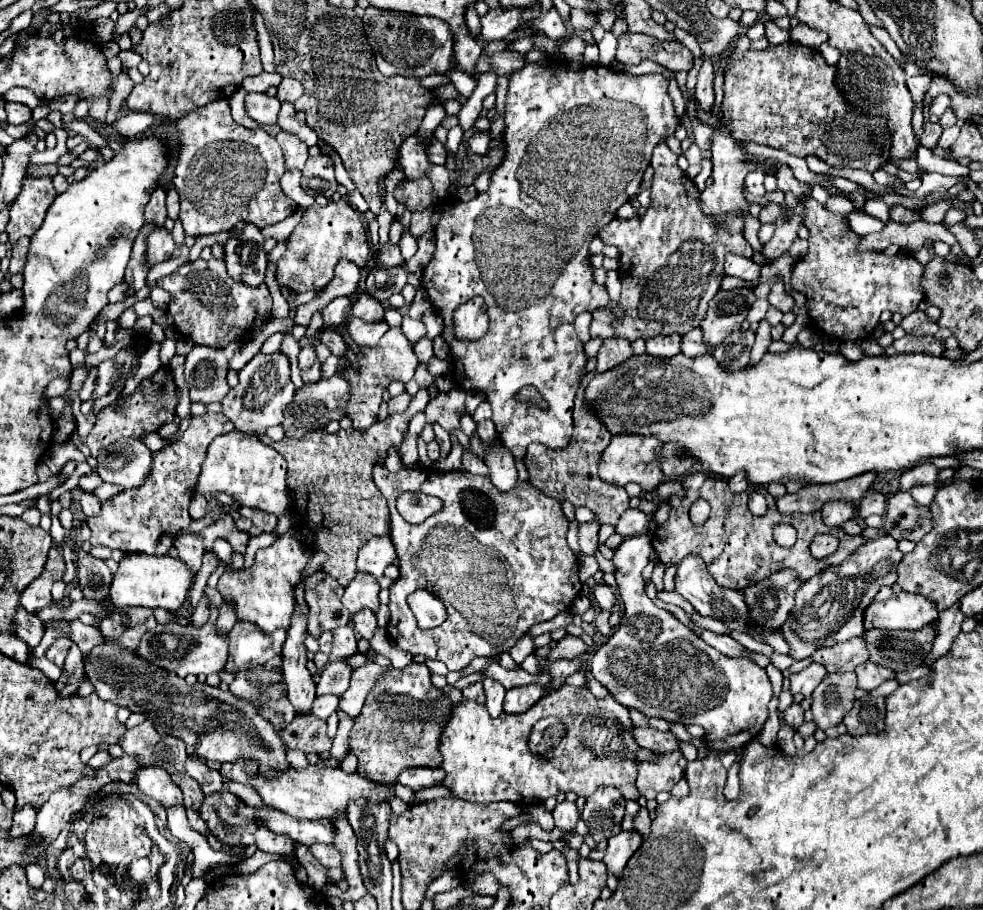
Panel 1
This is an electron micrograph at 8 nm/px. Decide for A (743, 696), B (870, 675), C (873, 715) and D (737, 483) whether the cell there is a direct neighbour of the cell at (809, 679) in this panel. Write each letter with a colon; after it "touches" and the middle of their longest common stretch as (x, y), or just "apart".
A: apart
B: apart
C: apart
D: apart

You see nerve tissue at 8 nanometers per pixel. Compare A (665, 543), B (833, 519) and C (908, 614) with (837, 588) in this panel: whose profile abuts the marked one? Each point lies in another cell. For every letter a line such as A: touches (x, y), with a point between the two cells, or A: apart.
A: touches (835, 564)
B: apart
C: touches (863, 616)

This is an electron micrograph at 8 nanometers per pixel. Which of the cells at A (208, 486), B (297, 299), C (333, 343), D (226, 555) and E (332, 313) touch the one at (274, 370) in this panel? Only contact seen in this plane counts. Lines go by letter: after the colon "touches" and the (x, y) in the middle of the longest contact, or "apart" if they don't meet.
A: touches (245, 432)
B: apart
C: apart
D: apart
E: apart

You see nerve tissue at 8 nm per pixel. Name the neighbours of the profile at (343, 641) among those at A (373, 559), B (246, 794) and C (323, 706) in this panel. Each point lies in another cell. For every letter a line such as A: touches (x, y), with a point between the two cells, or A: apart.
A: apart
B: apart
C: apart

